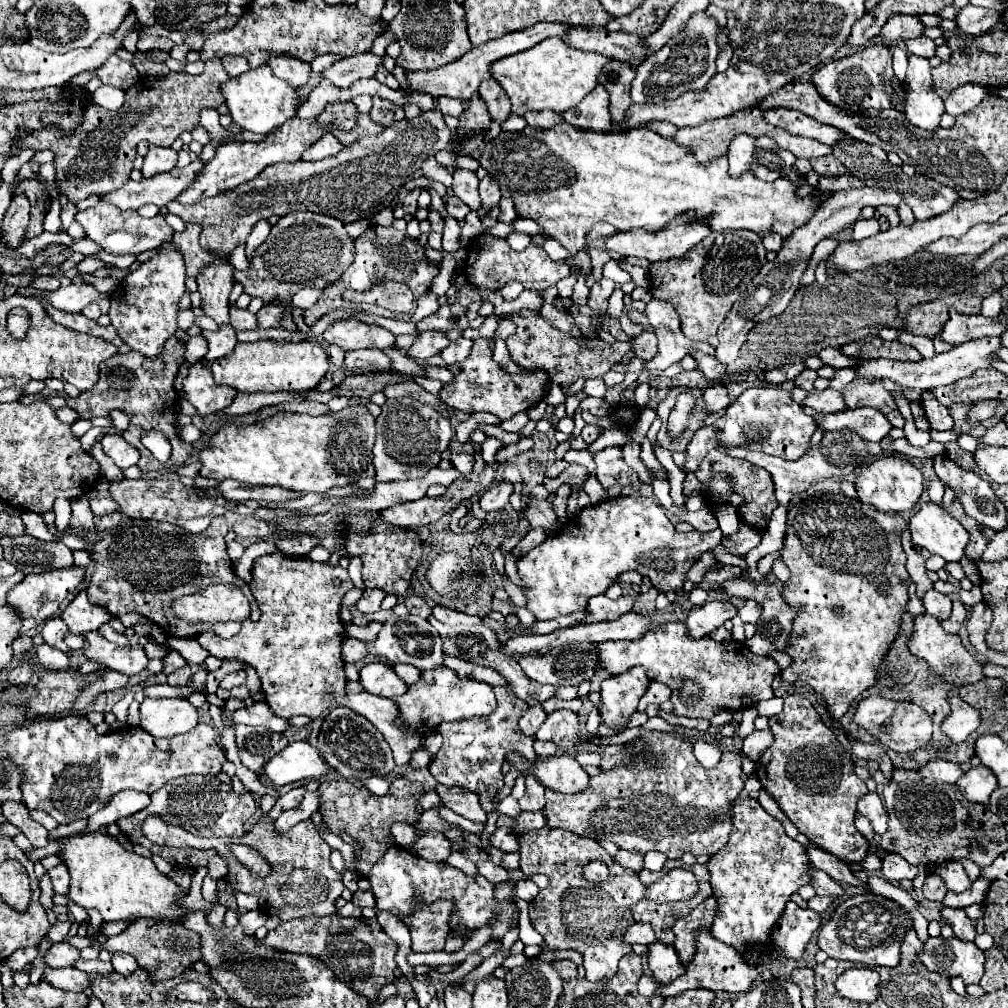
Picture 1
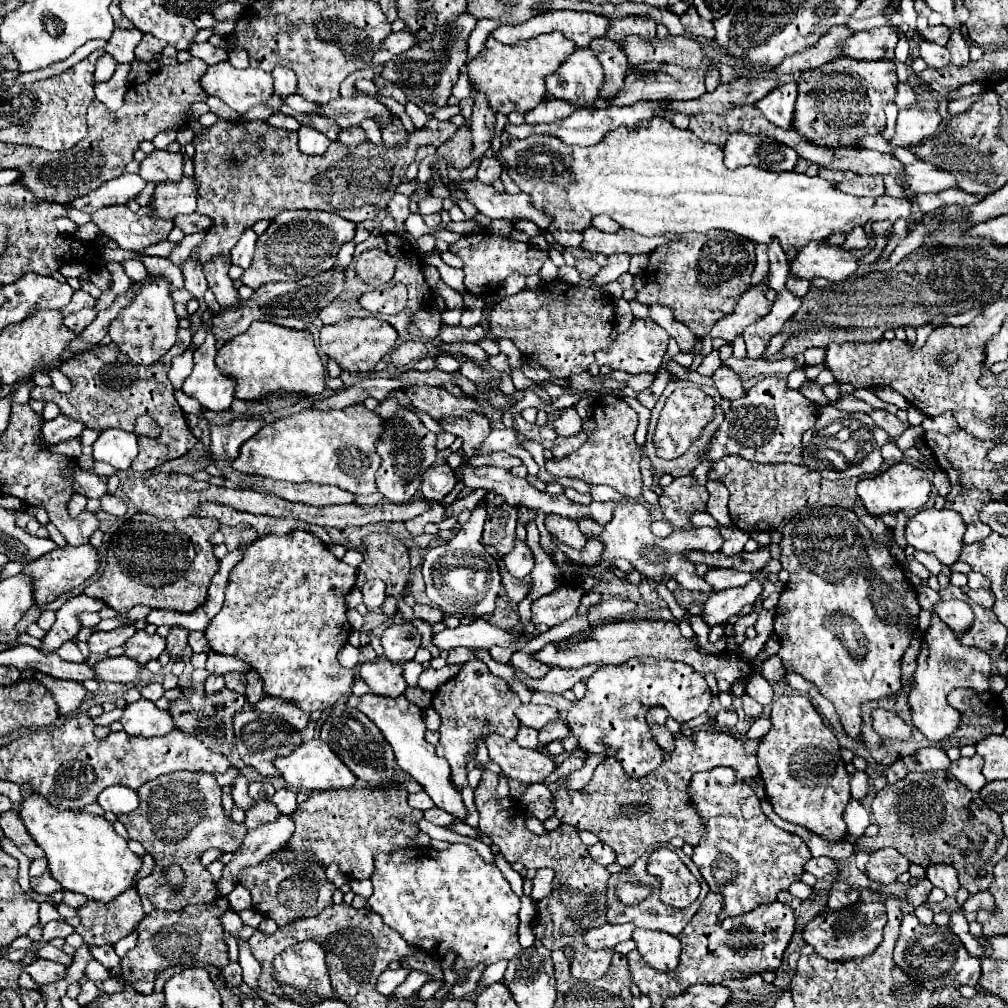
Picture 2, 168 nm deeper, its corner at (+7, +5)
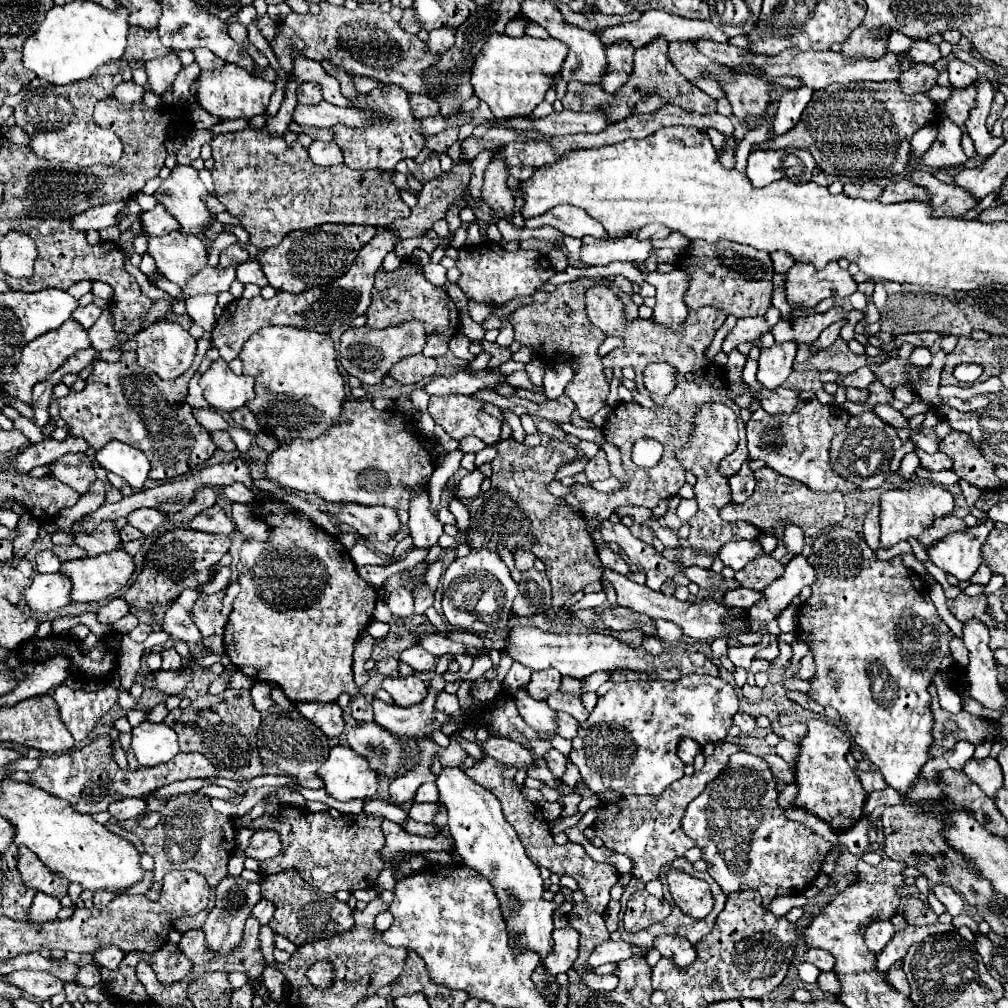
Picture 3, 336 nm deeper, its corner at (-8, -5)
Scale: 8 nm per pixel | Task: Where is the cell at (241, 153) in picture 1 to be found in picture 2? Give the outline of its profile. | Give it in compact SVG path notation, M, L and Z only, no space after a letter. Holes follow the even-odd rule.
M182 178L182 182L166 182L154 188L150 200L152 218L176 218L178 214L196 212L196 180Z

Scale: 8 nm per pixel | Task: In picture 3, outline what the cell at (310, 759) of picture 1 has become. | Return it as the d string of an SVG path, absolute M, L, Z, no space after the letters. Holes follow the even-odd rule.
M333 746L319 778L327 794L335 800L347 802L353 798L373 798L377 792L377 776L371 772L367 760L357 756L347 746Z

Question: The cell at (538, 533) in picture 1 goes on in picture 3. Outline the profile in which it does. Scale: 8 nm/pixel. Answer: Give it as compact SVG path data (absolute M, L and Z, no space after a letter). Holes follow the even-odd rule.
M535 568L525 570L519 582L519 594L513 602L515 616L539 614L545 608L551 608L551 586L545 572Z

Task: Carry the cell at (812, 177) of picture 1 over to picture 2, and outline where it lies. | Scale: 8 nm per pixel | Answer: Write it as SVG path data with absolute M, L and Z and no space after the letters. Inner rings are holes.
M858 176L856 180L848 180L838 184L842 192L856 194L856 196L882 196L884 194L884 180L880 176Z

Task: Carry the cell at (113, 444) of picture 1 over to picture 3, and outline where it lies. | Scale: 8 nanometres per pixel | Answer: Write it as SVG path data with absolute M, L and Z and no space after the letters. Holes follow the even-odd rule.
M117 440L103 446L97 452L95 460L107 472L121 476L131 488L143 488L143 482L147 480L147 474L151 468L147 456L139 448L133 448Z

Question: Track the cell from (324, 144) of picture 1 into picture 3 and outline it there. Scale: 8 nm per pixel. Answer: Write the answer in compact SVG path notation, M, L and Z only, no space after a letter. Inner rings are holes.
M313 142L309 146L309 158L317 164L317 166L335 166L335 164L343 164L343 152L337 146L337 142Z

